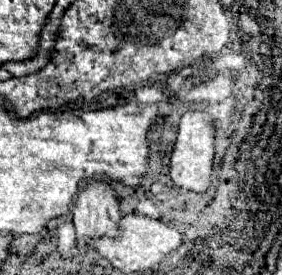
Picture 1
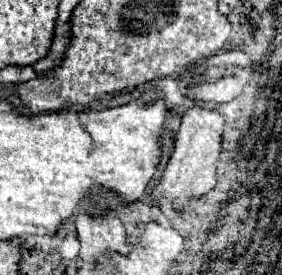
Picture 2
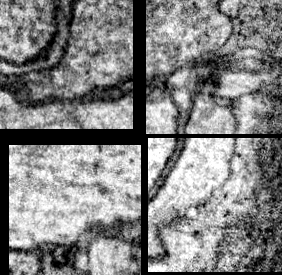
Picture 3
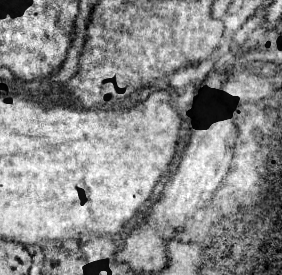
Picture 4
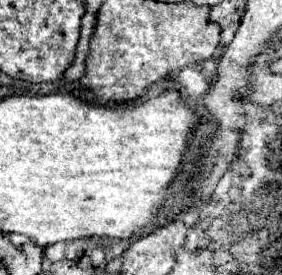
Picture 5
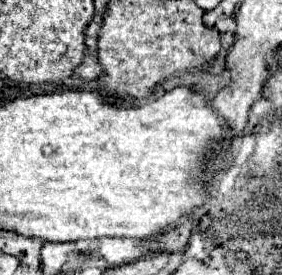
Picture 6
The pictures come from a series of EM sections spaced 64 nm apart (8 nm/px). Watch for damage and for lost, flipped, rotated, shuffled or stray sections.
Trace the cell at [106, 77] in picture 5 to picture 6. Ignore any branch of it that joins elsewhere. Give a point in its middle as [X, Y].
[145, 39]

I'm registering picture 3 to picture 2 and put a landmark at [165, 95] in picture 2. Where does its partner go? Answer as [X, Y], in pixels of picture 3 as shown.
[170, 91]

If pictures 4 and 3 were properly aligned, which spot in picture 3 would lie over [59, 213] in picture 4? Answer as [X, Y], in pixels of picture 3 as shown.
[68, 220]

